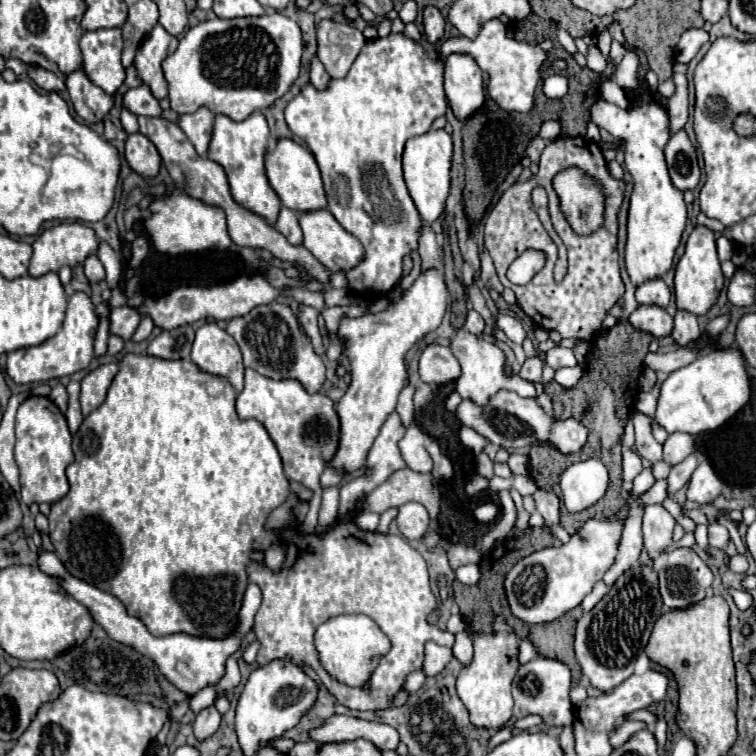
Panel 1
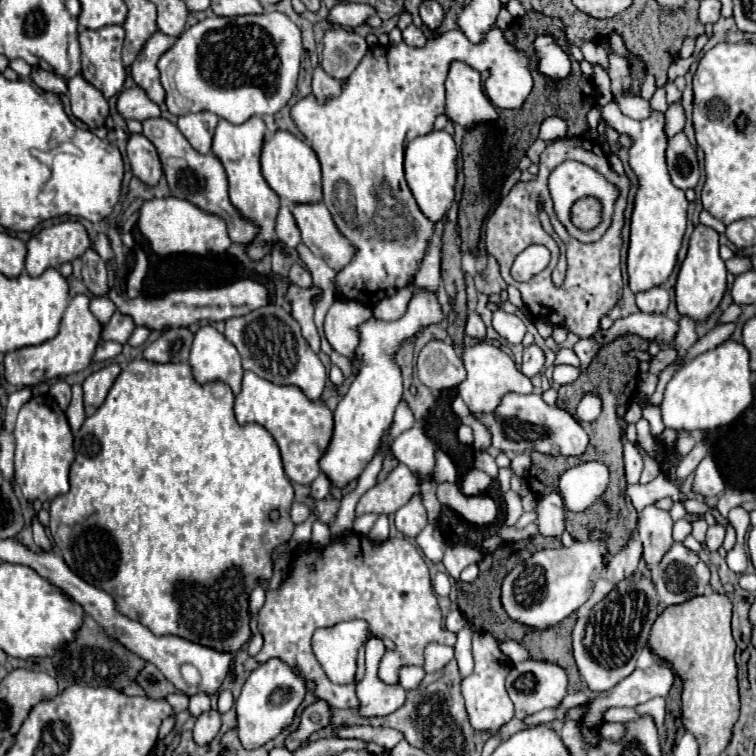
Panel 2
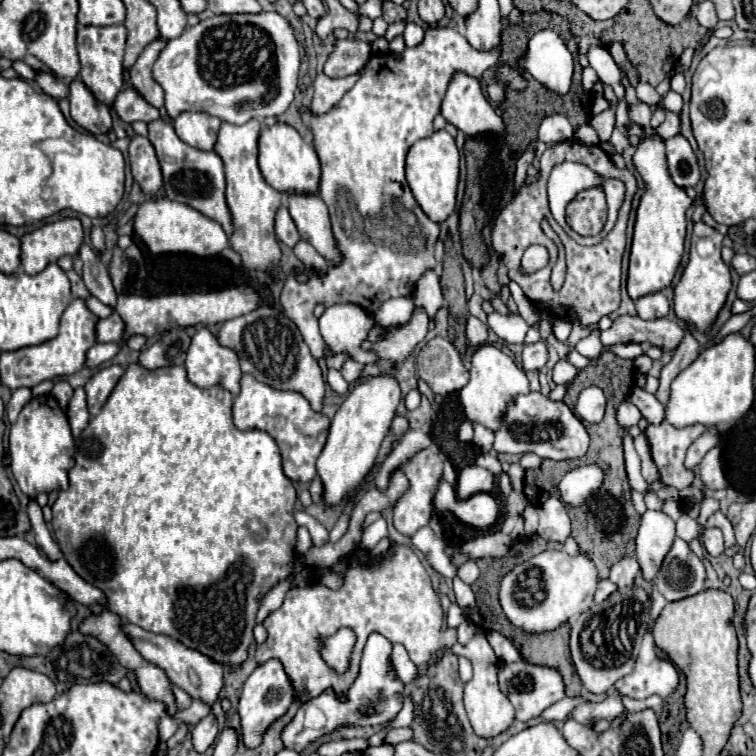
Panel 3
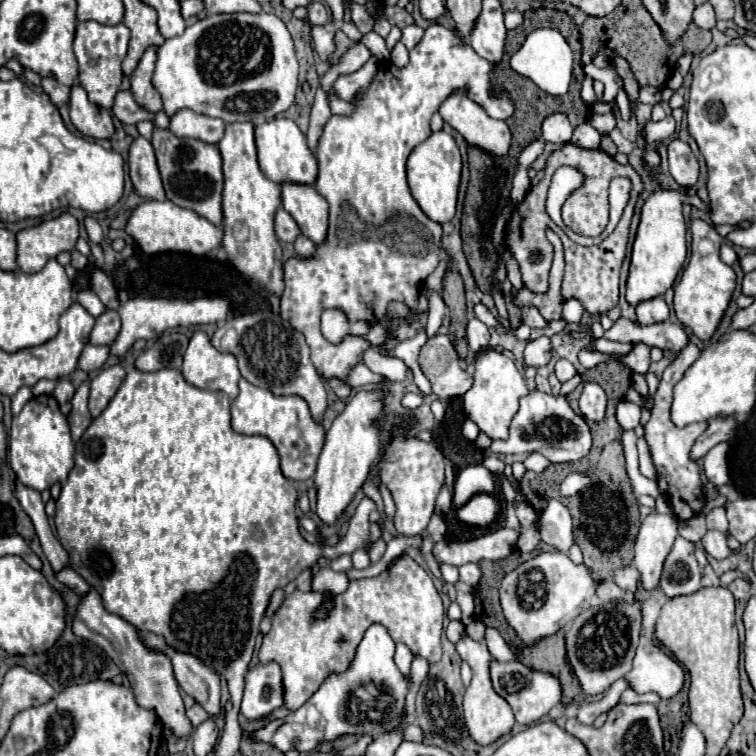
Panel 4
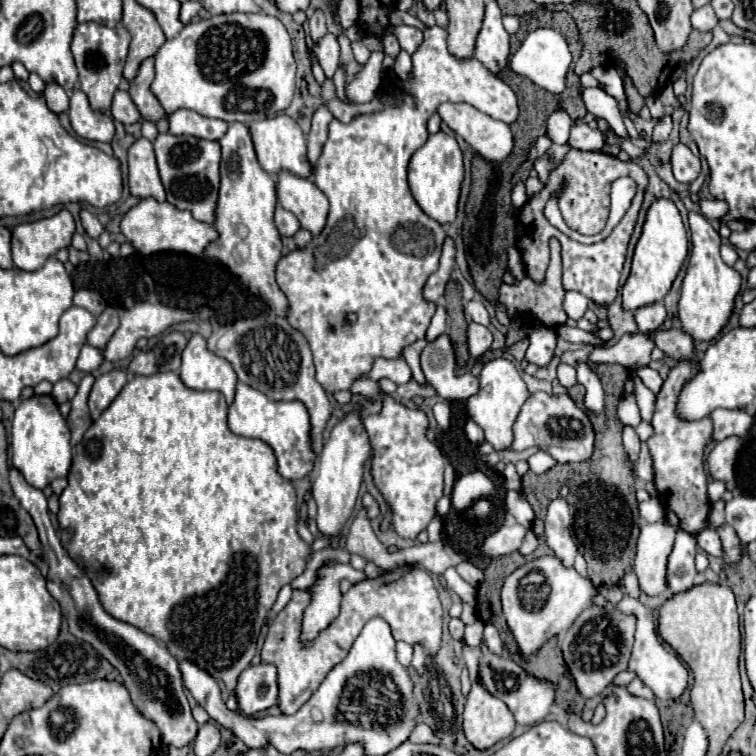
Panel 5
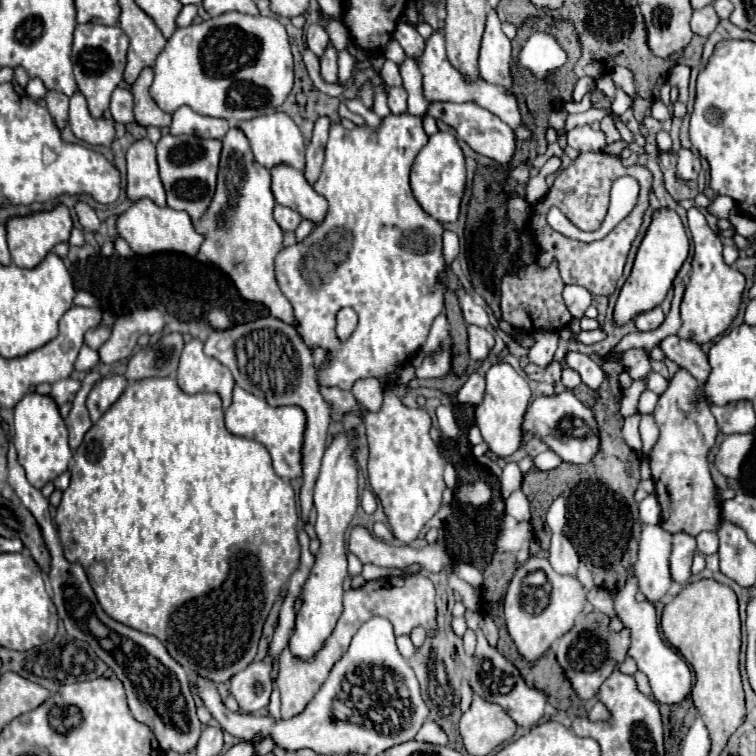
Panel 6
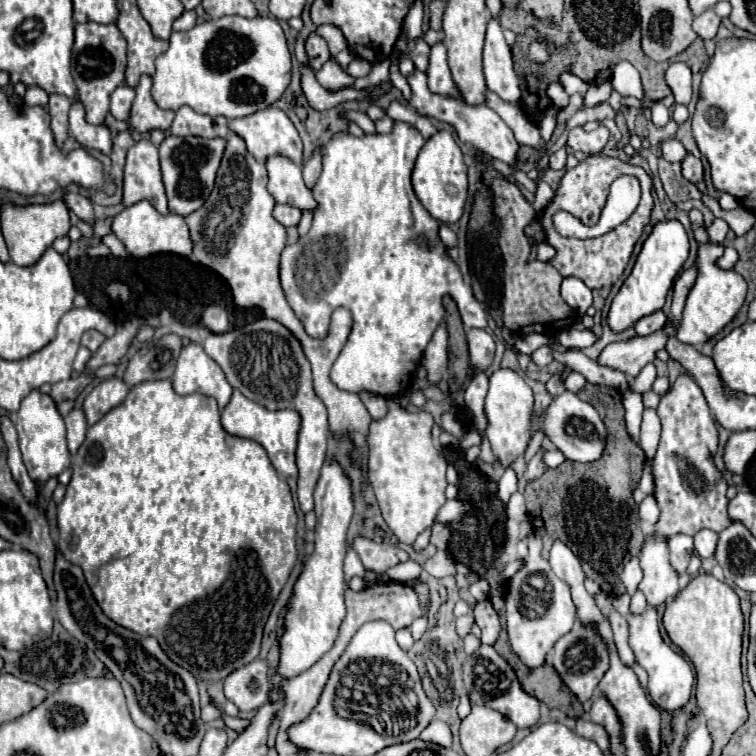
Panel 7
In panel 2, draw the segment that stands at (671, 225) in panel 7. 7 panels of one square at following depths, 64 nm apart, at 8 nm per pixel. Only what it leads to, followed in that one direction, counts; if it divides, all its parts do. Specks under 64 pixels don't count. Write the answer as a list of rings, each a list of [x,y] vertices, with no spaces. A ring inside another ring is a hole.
[[[611,101],[602,108],[600,120],[604,120],[618,134],[628,134],[632,144],[628,150],[628,164],[638,178],[638,192],[634,196],[634,210],[630,220],[630,246],[628,246],[628,276],[632,292],[642,292],[664,284],[676,266],[676,254],[682,246],[686,230],[686,208],[688,200],[680,192],[666,170],[666,134],[664,134],[664,114],[652,112],[646,120],[626,118],[616,102]]]

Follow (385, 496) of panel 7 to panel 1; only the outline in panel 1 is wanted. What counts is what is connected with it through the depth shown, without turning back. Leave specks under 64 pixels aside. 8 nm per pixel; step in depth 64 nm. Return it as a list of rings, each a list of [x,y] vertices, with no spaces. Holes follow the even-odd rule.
[[[406,502],[400,506],[396,524],[406,540],[420,540],[428,528],[428,522],[430,522],[430,516],[422,504]]]

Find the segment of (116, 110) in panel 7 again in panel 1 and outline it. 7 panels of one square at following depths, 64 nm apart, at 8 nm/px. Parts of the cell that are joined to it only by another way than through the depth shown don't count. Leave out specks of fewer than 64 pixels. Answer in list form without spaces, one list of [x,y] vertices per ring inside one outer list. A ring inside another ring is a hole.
[[[146,84],[132,88],[124,94],[124,108],[136,116],[160,116],[162,108]]]

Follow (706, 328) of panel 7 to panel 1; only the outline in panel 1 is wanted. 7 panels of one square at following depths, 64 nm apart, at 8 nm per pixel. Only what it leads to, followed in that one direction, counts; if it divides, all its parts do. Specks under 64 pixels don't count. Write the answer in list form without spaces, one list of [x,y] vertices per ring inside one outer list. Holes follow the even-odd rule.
[[[696,226],[692,230],[692,234],[688,236],[682,258],[676,264],[676,276],[674,276],[676,306],[678,306],[678,310],[696,312],[698,316],[706,314],[710,310],[710,306],[716,302],[722,286],[724,286],[724,276],[720,270],[718,254],[716,254],[716,236],[706,226]]]

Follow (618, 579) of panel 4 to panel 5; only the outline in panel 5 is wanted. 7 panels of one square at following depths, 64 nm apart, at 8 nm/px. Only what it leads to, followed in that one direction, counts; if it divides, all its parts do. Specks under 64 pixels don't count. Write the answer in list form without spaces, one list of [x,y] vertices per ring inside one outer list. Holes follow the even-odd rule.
[[[626,572],[622,578],[620,578],[620,586],[622,590],[632,596],[632,598],[638,598],[640,596],[640,588],[638,588],[638,580],[636,580],[636,574],[634,572]]]

